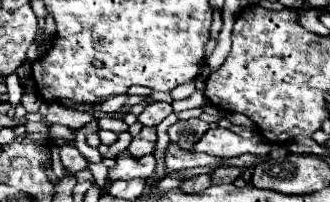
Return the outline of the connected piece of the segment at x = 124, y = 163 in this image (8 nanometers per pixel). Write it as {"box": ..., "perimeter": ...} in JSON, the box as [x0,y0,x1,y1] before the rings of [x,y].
{"box":[108,150,156,184],"perimeter":[[[122,150],[116,156],[116,166],[108,170],[108,184],[116,180],[130,180],[130,178],[152,178],[156,168],[156,160],[152,154],[134,158],[128,150]]]}

